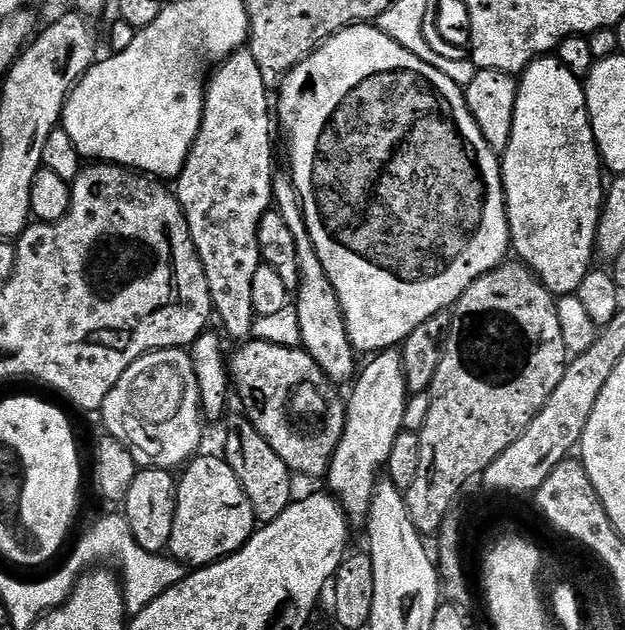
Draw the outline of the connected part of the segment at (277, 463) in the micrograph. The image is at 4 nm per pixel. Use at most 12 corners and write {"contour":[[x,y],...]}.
{"contour":[[231,416],[224,459],[255,522],[292,501],[292,474],[245,416]]}

